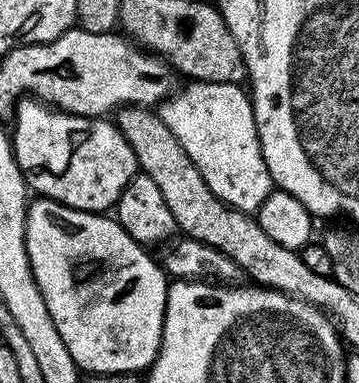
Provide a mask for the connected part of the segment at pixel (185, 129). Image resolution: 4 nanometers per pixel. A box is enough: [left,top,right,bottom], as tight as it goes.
[159,81,274,212]

